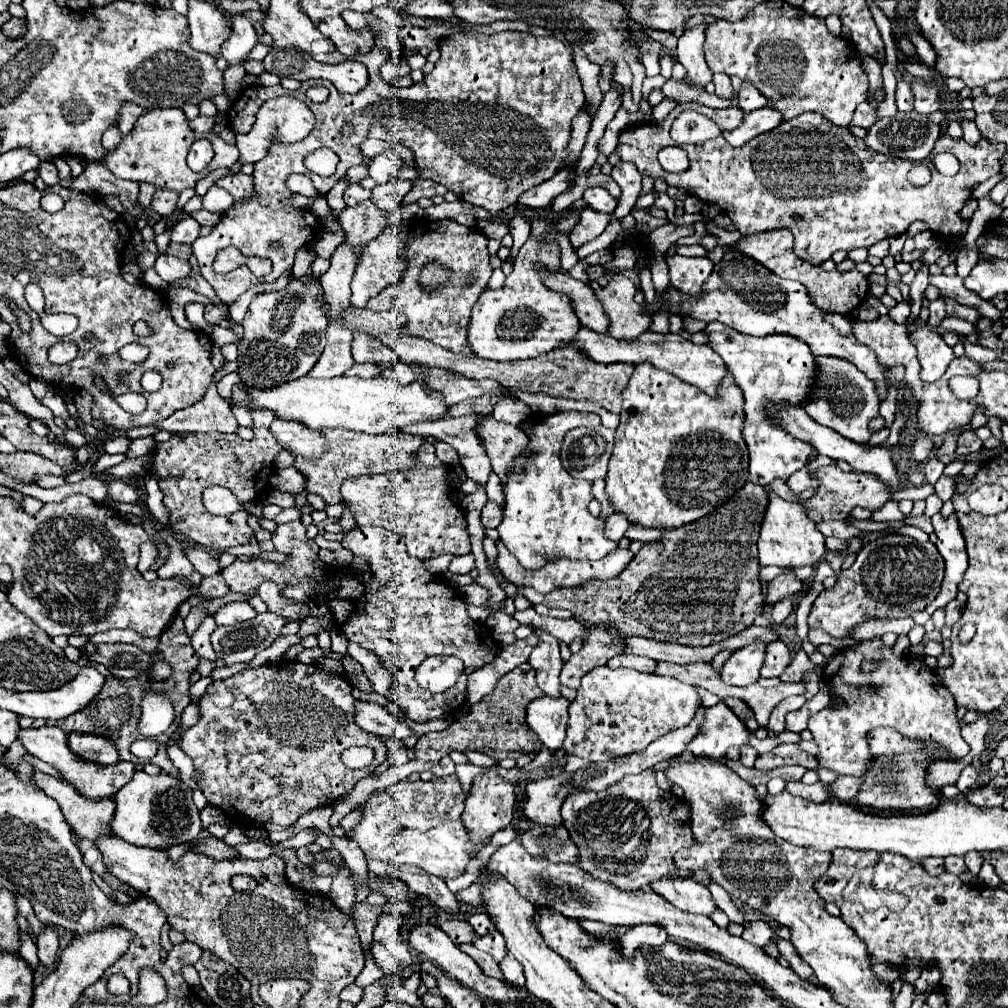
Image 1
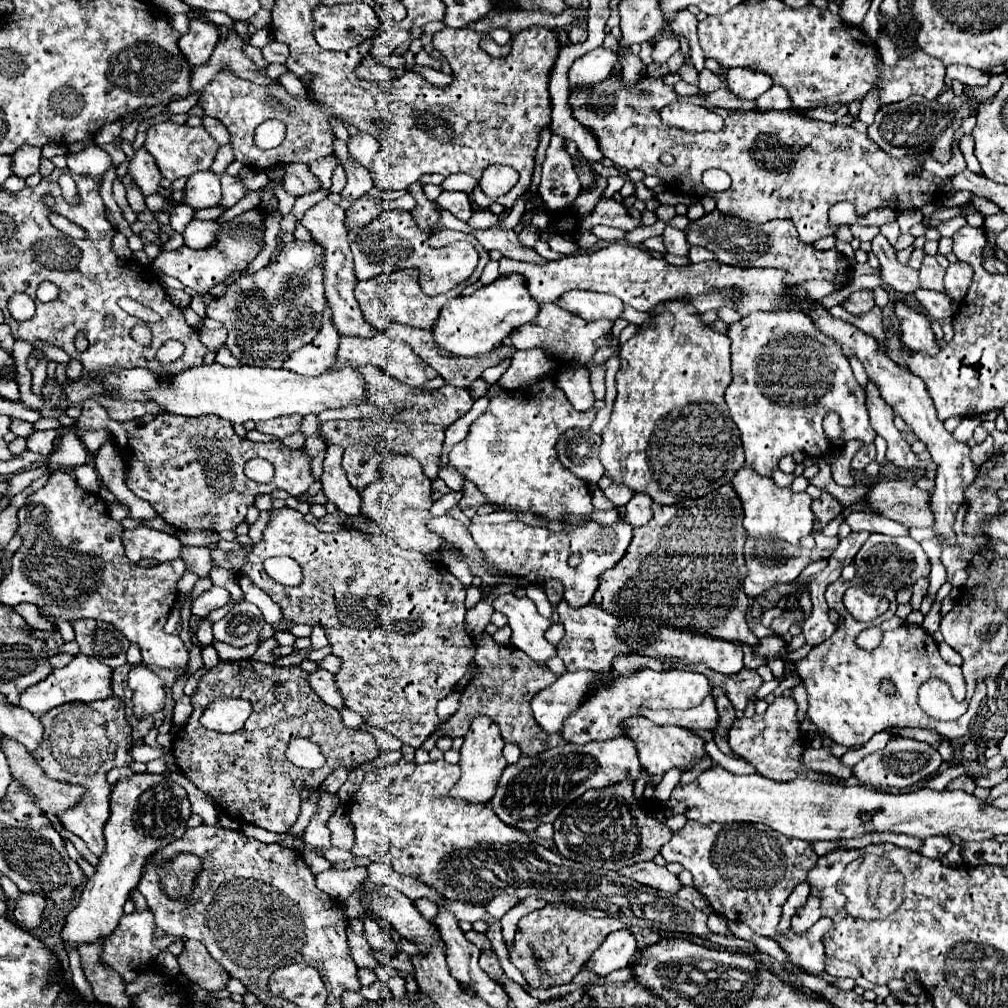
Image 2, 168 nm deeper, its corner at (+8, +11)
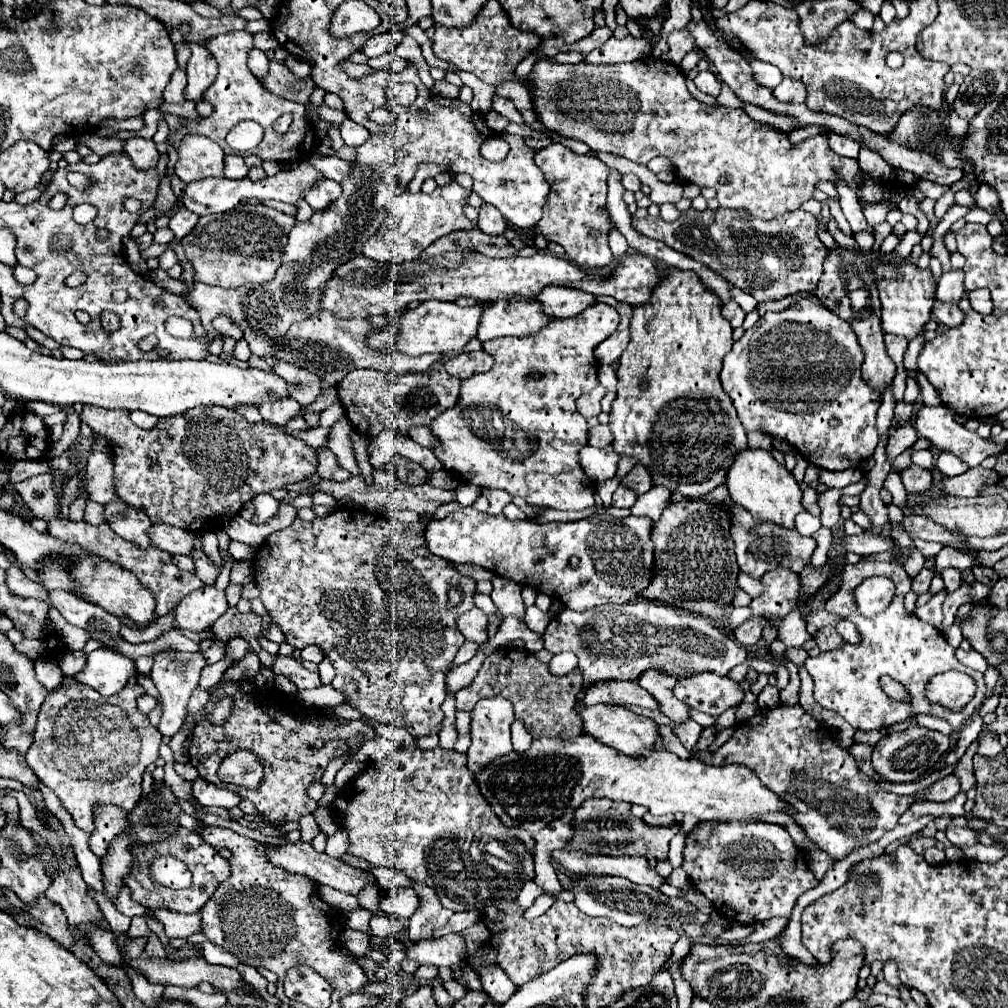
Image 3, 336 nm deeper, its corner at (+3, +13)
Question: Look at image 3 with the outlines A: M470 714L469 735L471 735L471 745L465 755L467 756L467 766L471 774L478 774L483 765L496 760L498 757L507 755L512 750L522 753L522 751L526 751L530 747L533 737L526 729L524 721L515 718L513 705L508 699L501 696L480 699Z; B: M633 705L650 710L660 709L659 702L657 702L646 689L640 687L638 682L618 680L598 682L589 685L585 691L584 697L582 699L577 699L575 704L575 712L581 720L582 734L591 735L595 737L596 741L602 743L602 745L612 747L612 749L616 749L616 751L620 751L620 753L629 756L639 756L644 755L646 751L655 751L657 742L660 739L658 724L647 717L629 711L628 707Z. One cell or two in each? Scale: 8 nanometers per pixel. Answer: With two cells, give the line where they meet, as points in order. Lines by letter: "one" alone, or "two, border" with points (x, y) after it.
A: two, border (515, 718), (510, 726), (510, 742), (513, 749)
B: two, border (575, 708), (586, 707), (596, 703), (618, 704), (627, 708)

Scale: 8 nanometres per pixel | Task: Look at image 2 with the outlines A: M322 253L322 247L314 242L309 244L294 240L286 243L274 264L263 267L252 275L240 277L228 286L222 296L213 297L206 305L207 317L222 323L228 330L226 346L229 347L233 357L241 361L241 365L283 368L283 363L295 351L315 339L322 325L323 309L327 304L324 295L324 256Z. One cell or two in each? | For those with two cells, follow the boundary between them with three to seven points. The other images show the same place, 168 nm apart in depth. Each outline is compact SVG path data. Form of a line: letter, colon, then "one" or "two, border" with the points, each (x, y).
A: one

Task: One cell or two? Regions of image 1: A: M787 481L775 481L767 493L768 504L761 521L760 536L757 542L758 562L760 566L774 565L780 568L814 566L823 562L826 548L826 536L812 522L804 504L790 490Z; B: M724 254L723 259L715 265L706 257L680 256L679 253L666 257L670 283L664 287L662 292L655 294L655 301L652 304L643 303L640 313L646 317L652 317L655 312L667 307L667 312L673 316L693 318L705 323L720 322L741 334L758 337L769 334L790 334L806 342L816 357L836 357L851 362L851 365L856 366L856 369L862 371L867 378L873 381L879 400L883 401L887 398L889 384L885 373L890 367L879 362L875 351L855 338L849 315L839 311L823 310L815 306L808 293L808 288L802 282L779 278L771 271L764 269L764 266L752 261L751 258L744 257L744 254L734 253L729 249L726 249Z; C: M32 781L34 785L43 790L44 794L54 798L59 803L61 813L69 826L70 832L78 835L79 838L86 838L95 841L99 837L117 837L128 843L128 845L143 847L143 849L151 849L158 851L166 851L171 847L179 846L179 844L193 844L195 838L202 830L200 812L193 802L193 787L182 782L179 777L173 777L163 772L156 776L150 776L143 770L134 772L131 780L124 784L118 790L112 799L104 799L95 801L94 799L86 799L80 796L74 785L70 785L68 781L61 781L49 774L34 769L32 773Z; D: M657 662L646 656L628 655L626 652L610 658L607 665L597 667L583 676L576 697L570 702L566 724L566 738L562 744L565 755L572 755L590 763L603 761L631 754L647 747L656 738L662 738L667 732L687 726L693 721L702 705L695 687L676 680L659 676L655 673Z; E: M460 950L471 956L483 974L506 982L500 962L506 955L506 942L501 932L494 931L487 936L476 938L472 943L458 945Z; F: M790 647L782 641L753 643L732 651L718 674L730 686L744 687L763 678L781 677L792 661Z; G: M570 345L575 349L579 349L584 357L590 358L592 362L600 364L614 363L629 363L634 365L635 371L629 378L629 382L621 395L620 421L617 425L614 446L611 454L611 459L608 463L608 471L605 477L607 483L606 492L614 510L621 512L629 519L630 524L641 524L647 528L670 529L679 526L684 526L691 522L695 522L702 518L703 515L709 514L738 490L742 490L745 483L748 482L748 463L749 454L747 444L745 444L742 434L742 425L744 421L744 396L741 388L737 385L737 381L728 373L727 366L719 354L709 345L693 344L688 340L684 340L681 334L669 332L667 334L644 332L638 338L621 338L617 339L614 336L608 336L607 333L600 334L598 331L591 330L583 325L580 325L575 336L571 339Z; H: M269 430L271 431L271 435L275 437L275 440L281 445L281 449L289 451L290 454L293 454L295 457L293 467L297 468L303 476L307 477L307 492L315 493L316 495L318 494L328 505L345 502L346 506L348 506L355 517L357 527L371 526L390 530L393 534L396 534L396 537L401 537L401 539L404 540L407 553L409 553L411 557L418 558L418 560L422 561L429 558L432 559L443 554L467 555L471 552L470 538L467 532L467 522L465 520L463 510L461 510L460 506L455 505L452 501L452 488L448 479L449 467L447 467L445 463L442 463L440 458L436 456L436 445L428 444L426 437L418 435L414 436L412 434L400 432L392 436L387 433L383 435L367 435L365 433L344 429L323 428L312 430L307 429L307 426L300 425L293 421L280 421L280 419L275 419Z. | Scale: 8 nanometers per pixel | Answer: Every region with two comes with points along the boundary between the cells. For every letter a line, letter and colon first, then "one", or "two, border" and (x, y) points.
A: two, border (769, 490), (774, 491), (787, 500), (798, 500)
B: two, border (714, 265), (699, 288), (698, 293), (688, 293), (669, 283)
C: two, border (112, 799), (115, 807), (111, 815), (109, 828), (114, 836)
D: two, border (605, 665), (614, 668), (619, 666), (629, 667), (654, 673)
E: two, border (472, 942), (479, 950), (486, 951), (499, 963)
F: two, border (768, 644), (764, 648), (764, 656), (759, 669), (760, 675)
G: two, border (634, 365), (649, 361), (709, 394), (715, 393), (718, 382), (727, 372)
H: two, border (425, 440), (414, 454), (413, 465), (409, 468), (347, 477), (339, 488), (342, 501)

